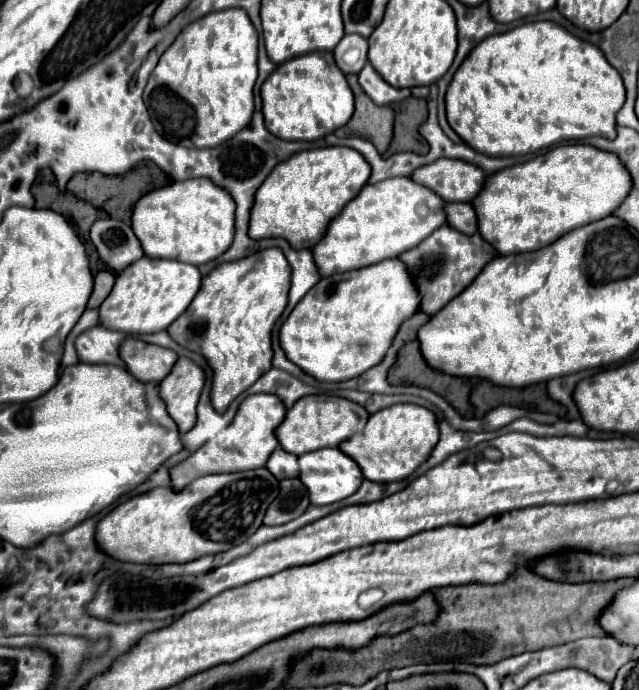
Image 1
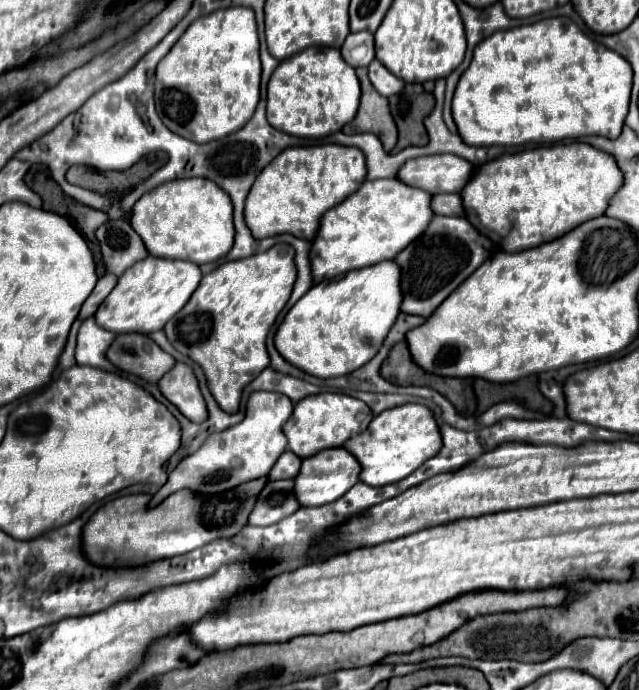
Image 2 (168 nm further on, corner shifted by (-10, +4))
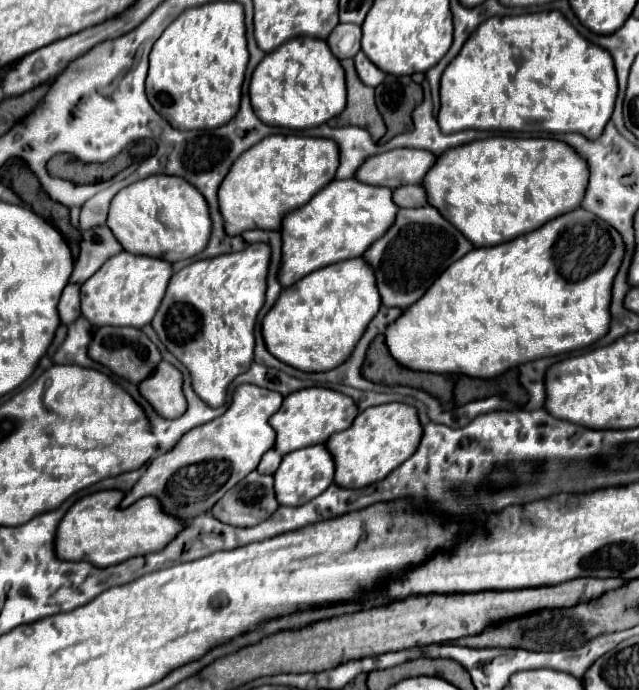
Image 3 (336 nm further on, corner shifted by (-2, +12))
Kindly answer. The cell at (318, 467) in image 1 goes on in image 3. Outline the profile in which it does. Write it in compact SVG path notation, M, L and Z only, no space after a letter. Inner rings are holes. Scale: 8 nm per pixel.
M312 445L304 447L298 451L288 453L278 471L274 473L274 489L276 489L276 499L280 505L302 505L308 503L310 499L318 497L326 487L330 487L334 481L334 457L324 445Z

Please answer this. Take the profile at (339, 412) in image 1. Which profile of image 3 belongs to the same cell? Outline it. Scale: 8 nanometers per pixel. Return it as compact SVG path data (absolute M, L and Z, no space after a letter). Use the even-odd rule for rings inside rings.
M308 387L308 389L294 391L288 397L284 397L282 407L270 417L270 425L276 431L274 449L286 455L294 449L326 443L332 433L348 429L356 419L356 415L358 415L358 405L354 403L352 397L344 393L326 387Z

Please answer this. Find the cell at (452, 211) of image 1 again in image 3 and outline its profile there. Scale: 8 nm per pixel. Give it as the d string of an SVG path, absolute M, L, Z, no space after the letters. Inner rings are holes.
M404 185L394 189L394 201L400 207L422 207L428 205L426 189L422 185Z

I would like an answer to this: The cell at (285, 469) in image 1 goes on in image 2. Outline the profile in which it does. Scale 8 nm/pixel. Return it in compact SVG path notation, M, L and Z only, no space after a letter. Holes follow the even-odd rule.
M286 451L276 463L274 463L274 467L270 469L270 473L268 473L268 479L270 481L276 481L276 479L294 479L294 475L298 475L298 471L300 471L300 457L296 457L296 455L292 455L290 451Z

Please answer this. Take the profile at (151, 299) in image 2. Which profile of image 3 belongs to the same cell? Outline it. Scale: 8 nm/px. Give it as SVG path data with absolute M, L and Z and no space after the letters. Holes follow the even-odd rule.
M128 251L114 255L82 285L82 315L94 327L114 325L140 329L156 315L172 275L174 267L166 259L134 255Z

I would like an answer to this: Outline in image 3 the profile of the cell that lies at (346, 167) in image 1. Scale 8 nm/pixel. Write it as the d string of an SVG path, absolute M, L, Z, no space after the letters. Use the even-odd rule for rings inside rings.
M270 135L240 155L218 191L226 233L240 235L248 229L282 229L288 213L306 205L320 189L334 181L340 165L340 147L332 139Z

